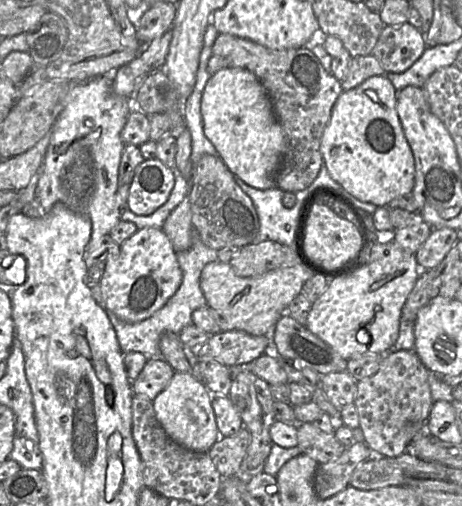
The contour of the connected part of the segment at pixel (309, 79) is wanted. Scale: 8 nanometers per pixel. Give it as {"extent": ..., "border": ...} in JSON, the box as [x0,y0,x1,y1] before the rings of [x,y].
{"extent":[212,33,343,193],"border":[[[219,33],[212,46],[212,55],[228,59],[229,67],[252,72],[271,100],[273,112],[287,138],[287,156],[276,176],[276,187],[293,193],[308,188],[323,164],[321,138],[332,108],[343,91],[341,82],[329,74],[312,51],[304,46],[277,50],[248,39]]]}

